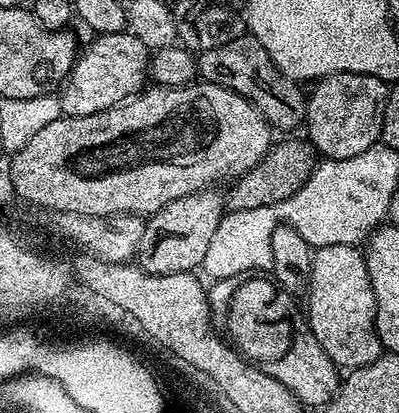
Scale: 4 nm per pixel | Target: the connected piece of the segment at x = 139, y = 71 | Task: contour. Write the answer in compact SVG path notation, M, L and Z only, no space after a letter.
M119 31L114 34L98 34L93 40L86 46L84 43L77 59L73 61L71 72L60 87L62 115L71 118L91 116L95 112L117 106L134 94L140 94L150 77L151 52L143 44L143 40L139 40L139 36Z

